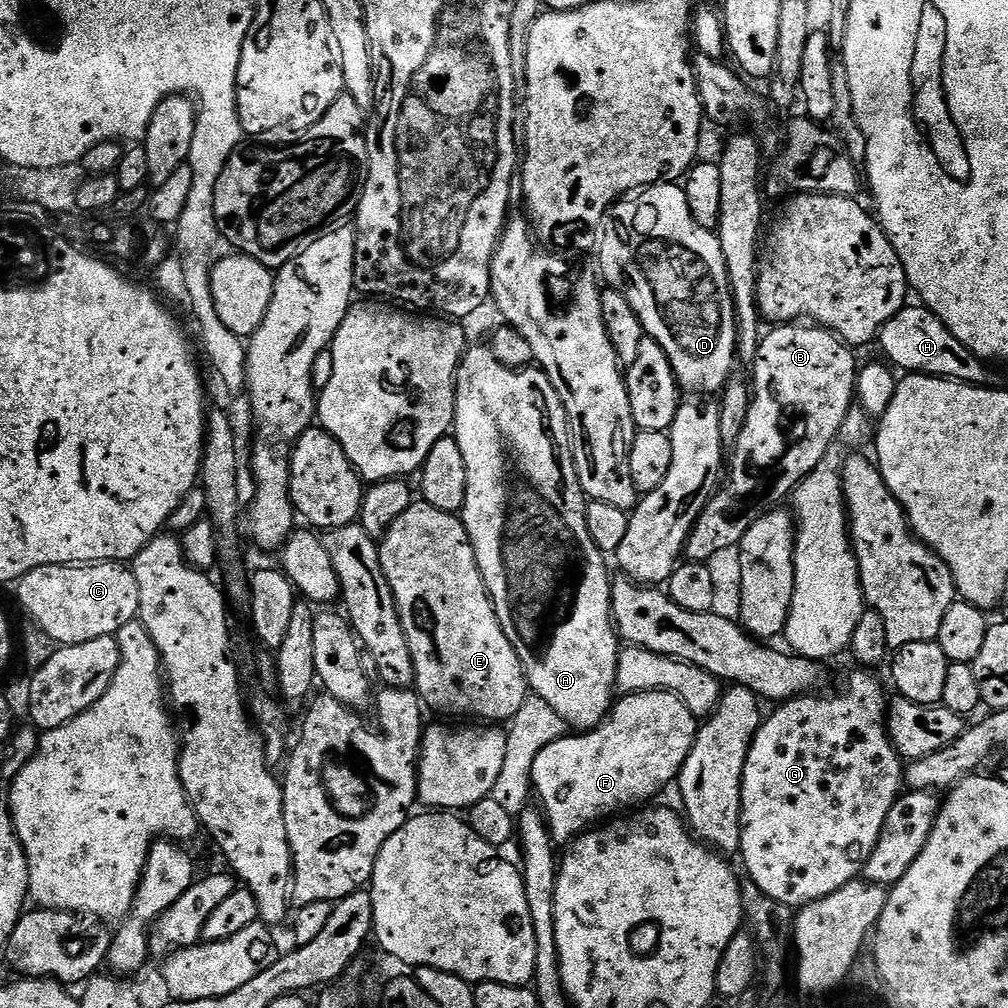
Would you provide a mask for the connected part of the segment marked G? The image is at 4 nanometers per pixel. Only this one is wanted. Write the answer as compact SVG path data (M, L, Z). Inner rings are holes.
M856 670L860 672L852 672L848 676L848 681L844 684L844 689L837 696L824 696L828 694L813 694L810 696L795 696L793 700L785 700L772 713L767 713L766 719L761 723L760 729L756 732L755 738L752 740L752 745L748 751L746 758L746 766L742 774L742 810L740 811L740 850L739 855L744 856L744 868L748 871L747 879L758 886L758 890L762 890L762 894L770 894L770 898L774 898L783 904L789 904L793 910L799 909L801 906L826 898L828 894L834 894L838 890L842 890L842 886L846 886L851 880L857 879L863 873L866 862L870 858L870 854L874 854L874 846L878 846L878 834L882 834L882 826L886 822L886 816L890 814L890 810L894 806L896 799L901 796L902 789L905 787L904 769L905 761L901 760L896 748L892 745L892 739L888 736L888 729L885 724L886 713L890 703L889 697L884 697L884 688L880 685L880 680L868 670Z

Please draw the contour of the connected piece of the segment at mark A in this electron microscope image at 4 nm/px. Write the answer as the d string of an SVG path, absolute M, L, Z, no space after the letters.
M484 346L484 348L469 347L465 351L464 357L460 360L460 369L456 371L456 418L454 421L454 435L458 442L458 450L462 450L462 458L466 461L466 498L464 499L464 507L462 509L462 519L464 522L464 529L468 531L468 537L472 543L472 549L476 555L476 561L480 567L480 573L484 579L484 584L488 588L488 593L492 599L492 604L496 607L498 614L498 622L502 626L502 630L506 634L506 638L510 638L510 642L514 646L514 650L518 654L518 658L522 662L522 670L524 671L525 678L528 679L528 687L538 698L542 698L542 702L553 708L554 714L558 714L558 718L562 718L565 725L572 730L587 730L590 728L597 728L603 724L608 713L612 711L614 703L614 689L616 688L616 671L618 670L618 662L620 661L620 649L622 641L616 631L616 625L612 618L612 581L613 577L608 576L608 564L606 561L605 553L598 550L598 546L594 546L594 538L590 538L590 530L586 526L586 510L588 504L580 479L576 473L574 466L574 458L572 457L572 429L568 426L568 415L564 409L564 404L558 398L558 394L554 390L554 386L550 382L550 378L539 367L529 366L527 368L508 368L496 355L492 353L491 347Z

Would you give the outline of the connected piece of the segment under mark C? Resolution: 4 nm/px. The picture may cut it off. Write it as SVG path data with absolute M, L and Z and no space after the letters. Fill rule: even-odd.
M101 562L98 564L51 564L50 566L38 566L34 570L30 570L26 575L21 576L15 585L16 592L20 595L20 604L25 608L27 619L34 621L42 630L46 630L46 634L50 634L50 638L56 640L57 645L65 644L81 644L82 642L94 642L94 638L106 638L107 636L115 636L118 630L122 630L122 626L133 623L140 615L140 607L138 606L138 582L134 578L131 567L125 566L120 562Z

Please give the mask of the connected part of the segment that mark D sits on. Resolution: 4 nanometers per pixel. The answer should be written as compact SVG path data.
M665 182L663 184L651 184L649 188L642 188L639 192L621 198L612 206L611 212L606 217L602 239L598 245L600 252L600 268L603 279L608 280L613 289L623 292L624 297L642 322L645 337L649 340L656 340L662 350L666 350L666 358L670 358L670 366L676 375L676 383L688 394L716 394L723 389L729 380L733 379L732 367L737 367L738 357L736 354L736 311L732 301L732 291L728 281L726 270L726 258L722 258L722 246L720 237L711 228L702 227L691 213L687 205L686 194L683 187L676 182Z

